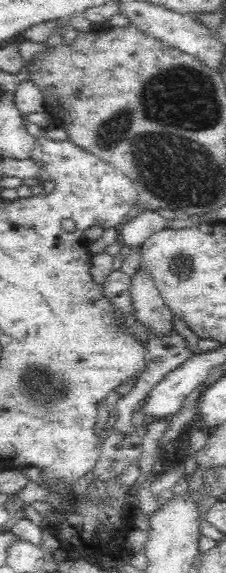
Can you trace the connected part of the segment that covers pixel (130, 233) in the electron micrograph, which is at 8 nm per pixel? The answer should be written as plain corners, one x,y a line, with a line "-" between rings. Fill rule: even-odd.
143,211
122,225
119,233
122,239
121,243
140,247
154,231
166,230
166,227
168,227
168,220
159,215
157,211

